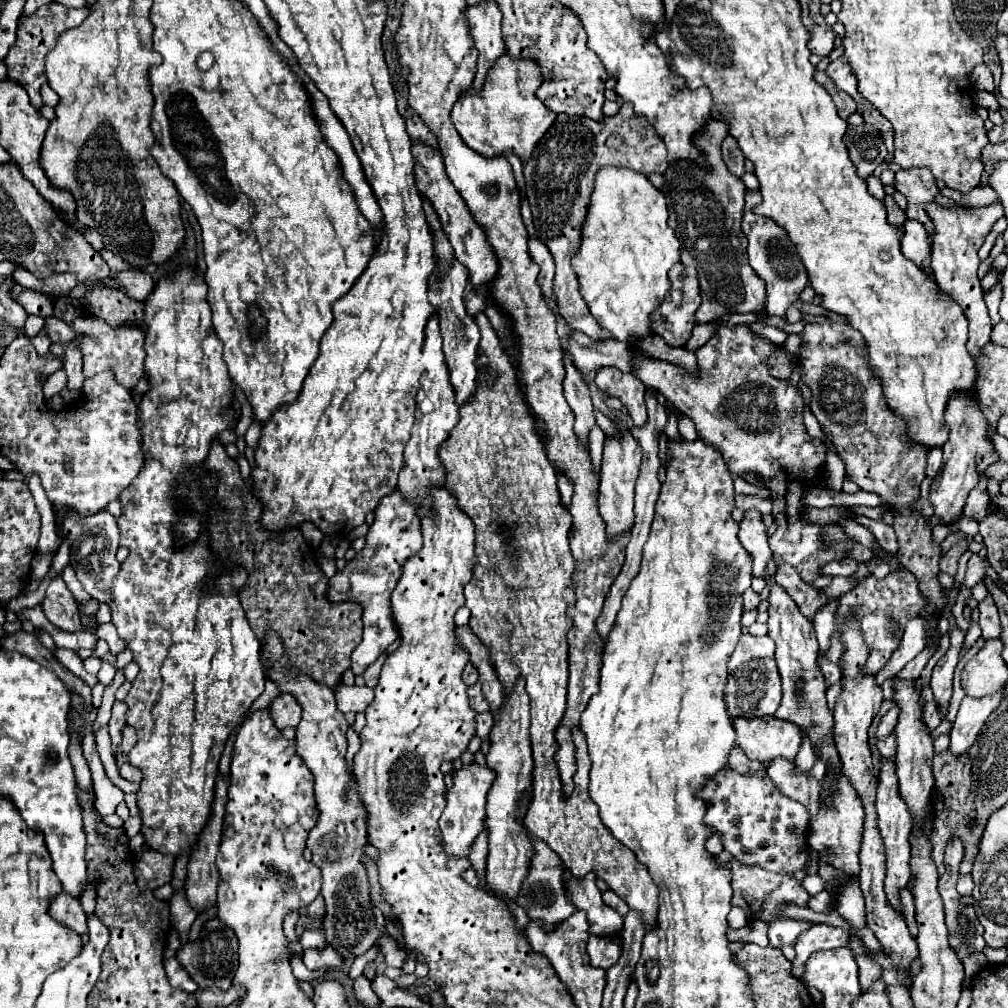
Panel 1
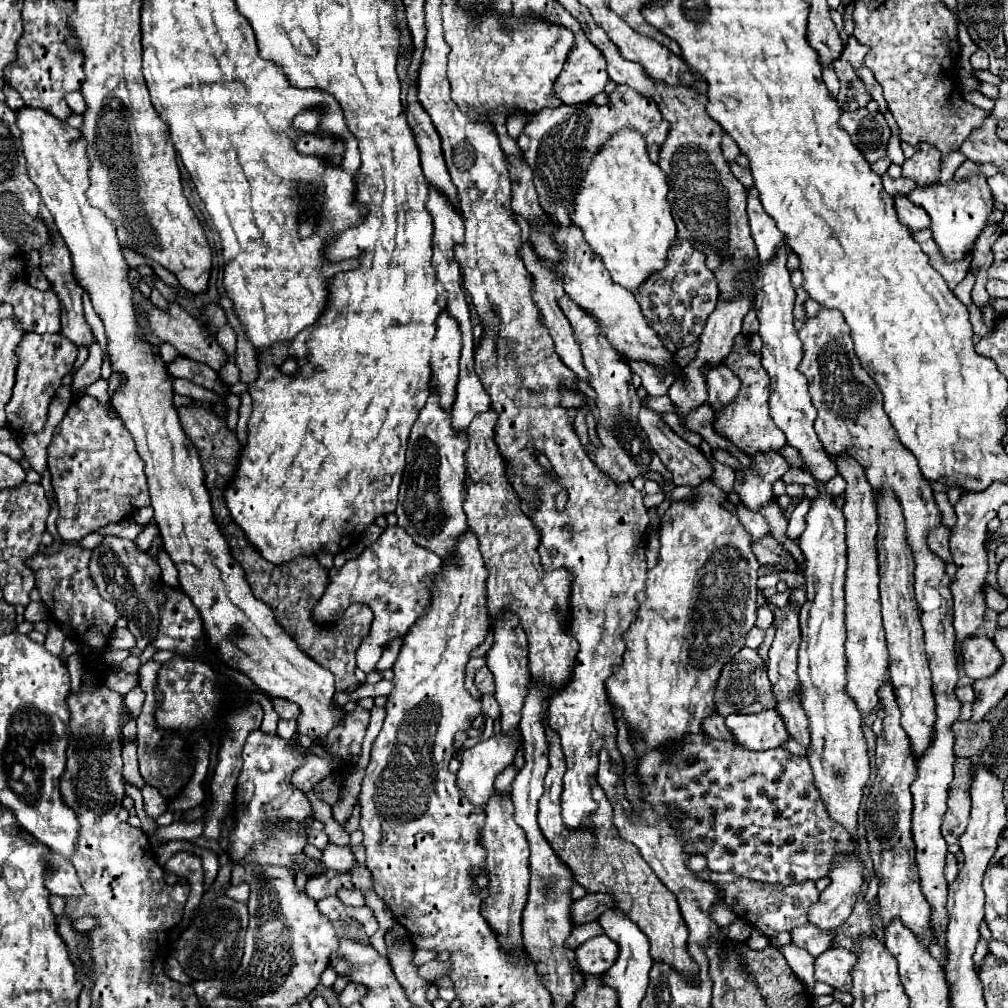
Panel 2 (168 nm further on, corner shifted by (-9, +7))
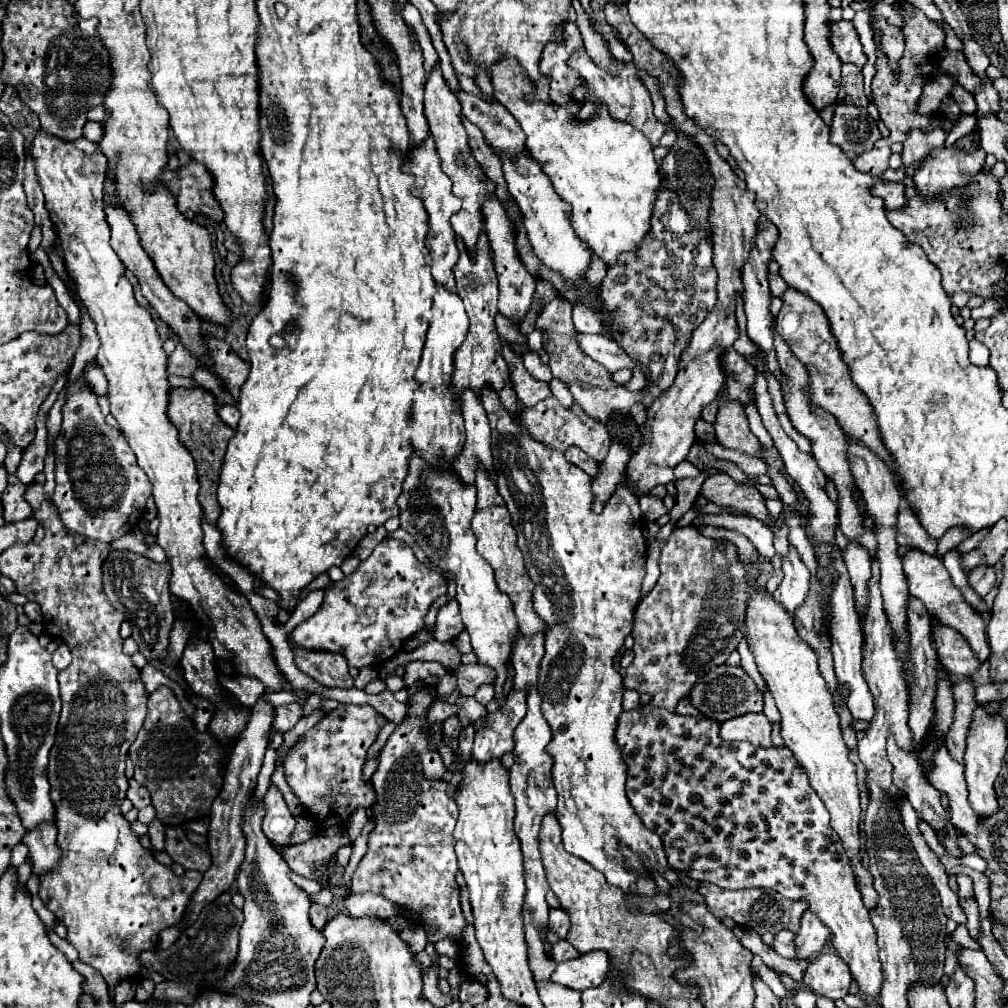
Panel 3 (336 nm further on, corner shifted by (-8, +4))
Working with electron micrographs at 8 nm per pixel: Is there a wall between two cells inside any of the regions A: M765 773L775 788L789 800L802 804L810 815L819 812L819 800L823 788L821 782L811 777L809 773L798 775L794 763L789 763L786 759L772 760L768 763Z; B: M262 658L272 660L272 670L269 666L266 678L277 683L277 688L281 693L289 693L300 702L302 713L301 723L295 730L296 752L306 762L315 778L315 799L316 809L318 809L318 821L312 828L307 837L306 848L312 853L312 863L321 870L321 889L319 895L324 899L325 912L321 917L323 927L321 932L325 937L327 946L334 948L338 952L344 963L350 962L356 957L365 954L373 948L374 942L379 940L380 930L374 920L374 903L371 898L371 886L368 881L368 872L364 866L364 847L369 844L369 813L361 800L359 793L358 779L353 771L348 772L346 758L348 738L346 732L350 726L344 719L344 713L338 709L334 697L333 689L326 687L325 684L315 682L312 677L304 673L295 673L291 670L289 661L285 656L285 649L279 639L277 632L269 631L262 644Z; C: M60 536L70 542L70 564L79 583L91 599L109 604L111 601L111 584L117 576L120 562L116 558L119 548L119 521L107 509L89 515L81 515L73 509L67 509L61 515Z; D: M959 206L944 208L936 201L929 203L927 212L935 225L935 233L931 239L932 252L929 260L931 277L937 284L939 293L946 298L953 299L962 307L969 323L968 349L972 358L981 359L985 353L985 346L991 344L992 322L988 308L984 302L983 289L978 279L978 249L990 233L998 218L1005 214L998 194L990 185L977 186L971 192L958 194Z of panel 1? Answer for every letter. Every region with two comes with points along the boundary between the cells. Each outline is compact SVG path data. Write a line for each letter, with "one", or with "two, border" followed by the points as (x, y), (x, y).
A: one
B: one
C: one
D: two, border (998, 201), (979, 207), (960, 205)

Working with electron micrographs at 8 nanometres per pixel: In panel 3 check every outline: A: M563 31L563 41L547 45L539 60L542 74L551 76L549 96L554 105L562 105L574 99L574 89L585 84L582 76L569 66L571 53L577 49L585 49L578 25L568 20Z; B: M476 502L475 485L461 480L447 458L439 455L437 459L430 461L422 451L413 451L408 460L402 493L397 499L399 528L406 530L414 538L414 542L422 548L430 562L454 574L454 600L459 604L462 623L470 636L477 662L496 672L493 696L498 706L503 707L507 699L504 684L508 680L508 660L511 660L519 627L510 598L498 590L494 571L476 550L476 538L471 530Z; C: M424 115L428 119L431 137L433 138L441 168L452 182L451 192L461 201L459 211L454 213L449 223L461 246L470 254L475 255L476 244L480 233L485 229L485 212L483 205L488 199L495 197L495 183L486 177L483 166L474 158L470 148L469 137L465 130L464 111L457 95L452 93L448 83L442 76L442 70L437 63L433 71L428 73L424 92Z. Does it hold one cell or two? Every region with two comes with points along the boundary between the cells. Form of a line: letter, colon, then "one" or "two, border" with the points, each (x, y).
A: one
B: one
C: one

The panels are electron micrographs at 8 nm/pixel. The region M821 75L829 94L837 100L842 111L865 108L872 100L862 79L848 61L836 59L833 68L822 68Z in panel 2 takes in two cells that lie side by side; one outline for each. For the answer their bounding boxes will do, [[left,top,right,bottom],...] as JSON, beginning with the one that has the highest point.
[[834,58,872,111],[821,67,840,99]]

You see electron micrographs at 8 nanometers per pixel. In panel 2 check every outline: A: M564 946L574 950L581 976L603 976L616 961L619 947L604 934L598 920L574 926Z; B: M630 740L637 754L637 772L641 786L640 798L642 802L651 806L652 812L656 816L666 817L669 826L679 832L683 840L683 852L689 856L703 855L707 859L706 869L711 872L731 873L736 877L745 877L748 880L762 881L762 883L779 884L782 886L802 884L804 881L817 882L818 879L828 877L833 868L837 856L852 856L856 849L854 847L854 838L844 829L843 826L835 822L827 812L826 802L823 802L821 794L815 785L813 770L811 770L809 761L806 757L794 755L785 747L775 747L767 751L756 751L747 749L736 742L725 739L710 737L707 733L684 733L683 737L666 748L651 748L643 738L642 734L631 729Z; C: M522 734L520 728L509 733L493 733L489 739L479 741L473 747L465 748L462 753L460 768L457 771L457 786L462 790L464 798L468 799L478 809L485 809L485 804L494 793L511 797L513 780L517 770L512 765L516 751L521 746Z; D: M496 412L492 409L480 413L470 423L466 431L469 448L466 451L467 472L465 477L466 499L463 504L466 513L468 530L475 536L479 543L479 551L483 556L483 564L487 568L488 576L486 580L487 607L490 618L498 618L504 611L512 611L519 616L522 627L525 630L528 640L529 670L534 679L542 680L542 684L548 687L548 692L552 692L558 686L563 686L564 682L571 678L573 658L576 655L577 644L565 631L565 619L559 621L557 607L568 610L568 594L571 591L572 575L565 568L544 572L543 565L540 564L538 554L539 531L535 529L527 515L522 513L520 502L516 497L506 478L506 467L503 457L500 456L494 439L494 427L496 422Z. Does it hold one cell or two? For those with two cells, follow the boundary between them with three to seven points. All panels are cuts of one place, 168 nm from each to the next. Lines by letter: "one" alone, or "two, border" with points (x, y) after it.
A: two, border (603, 934), (591, 937), (573, 949)
B: one
C: two, border (511, 765), (508, 764), (494, 778), (495, 792)
D: one

